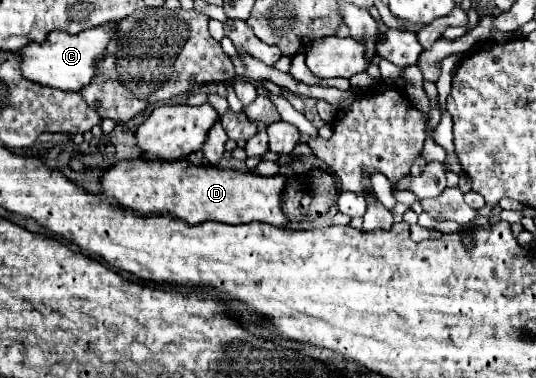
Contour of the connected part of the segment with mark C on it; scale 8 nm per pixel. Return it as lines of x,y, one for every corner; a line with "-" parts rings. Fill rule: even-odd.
115,24
89,28
79,34
69,34
67,30
55,30
47,36
47,40
43,44
27,44
27,48
23,48
19,52
23,78
37,82
37,84
47,84
51,88
79,92
81,88
85,88
91,82
95,64
103,58
103,52
105,52
113,32
115,32

